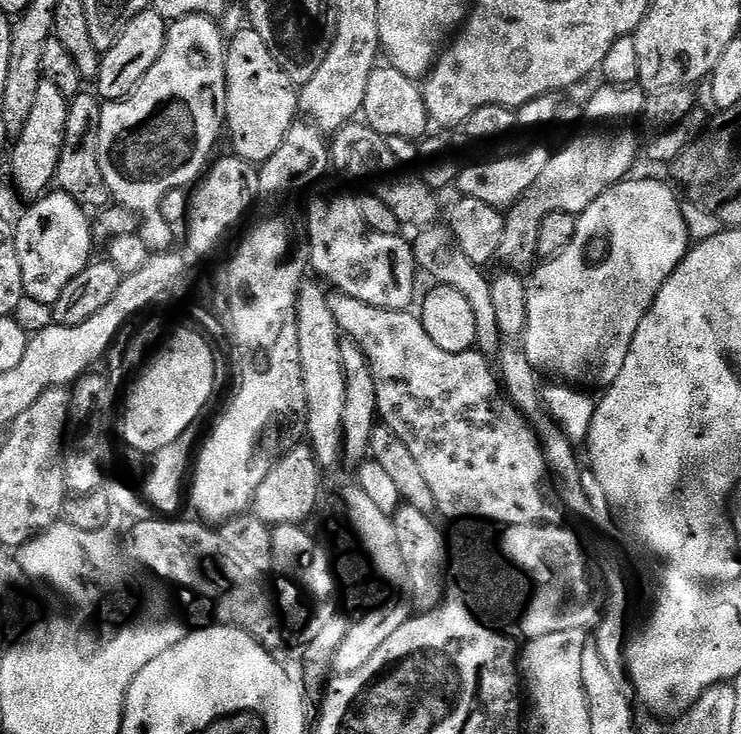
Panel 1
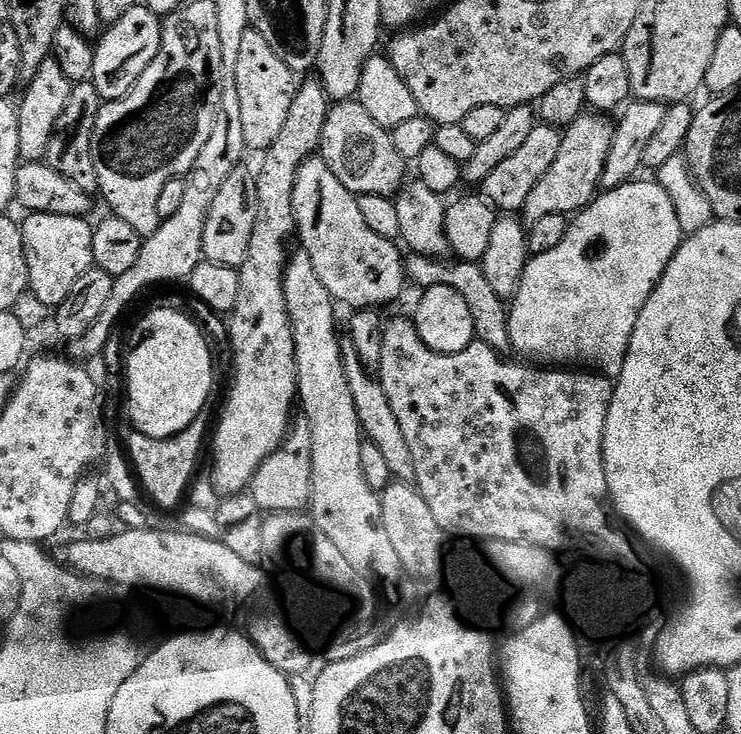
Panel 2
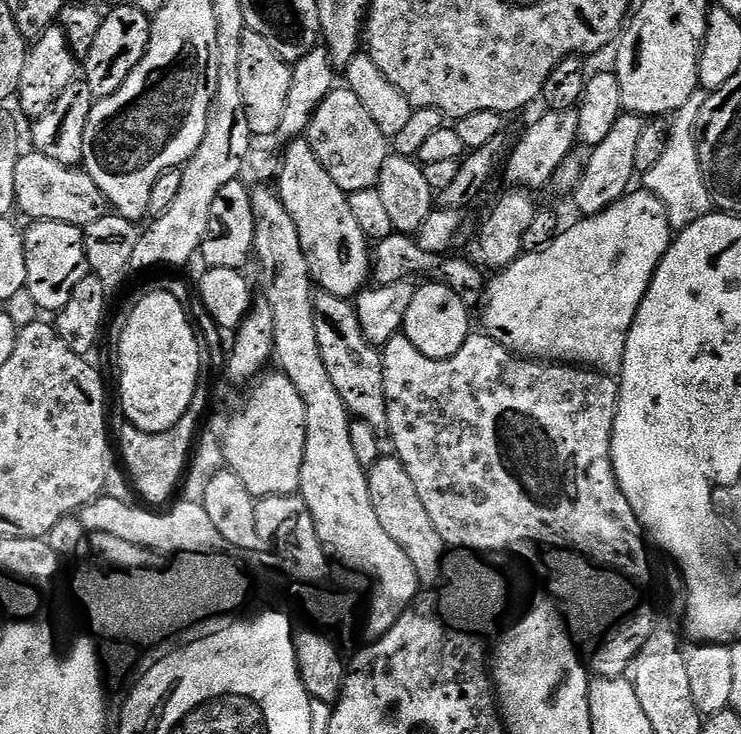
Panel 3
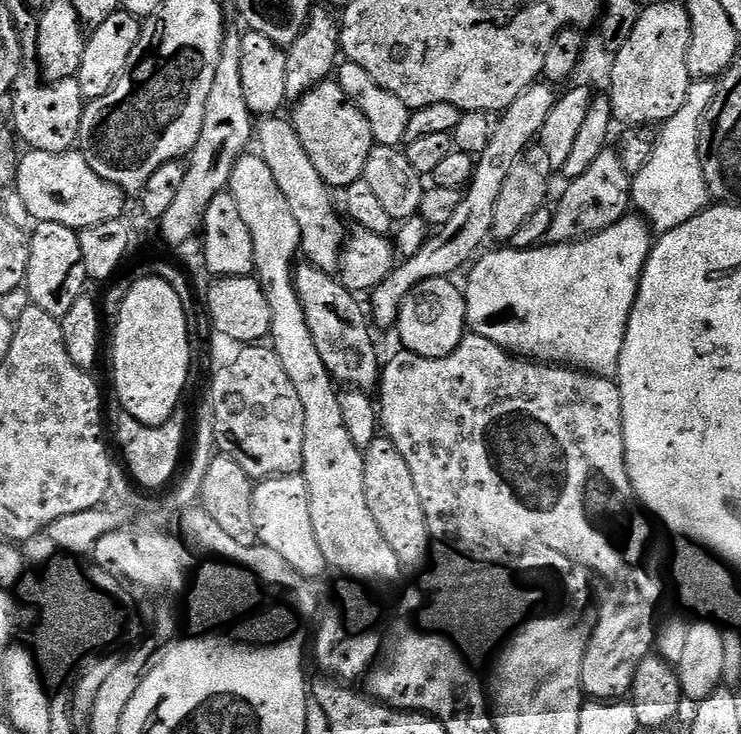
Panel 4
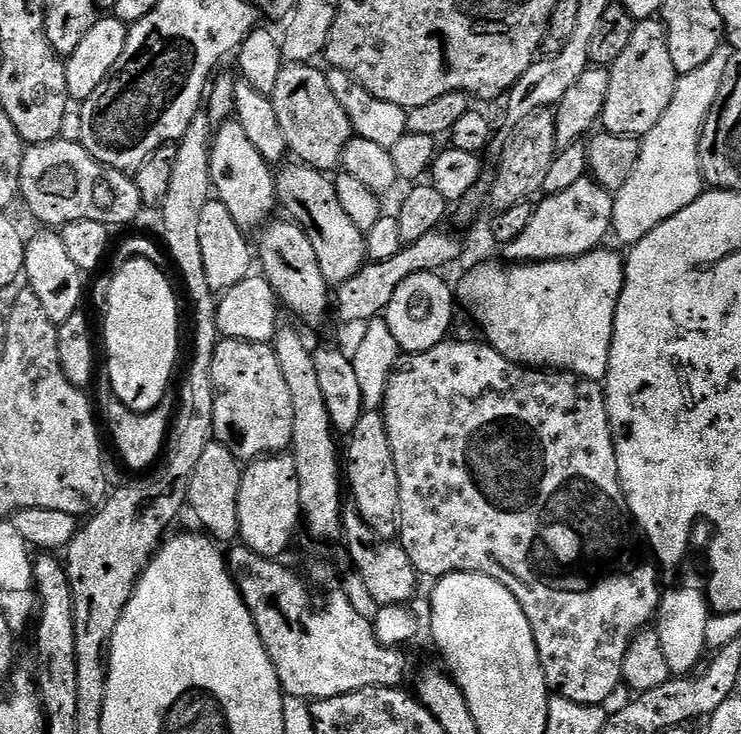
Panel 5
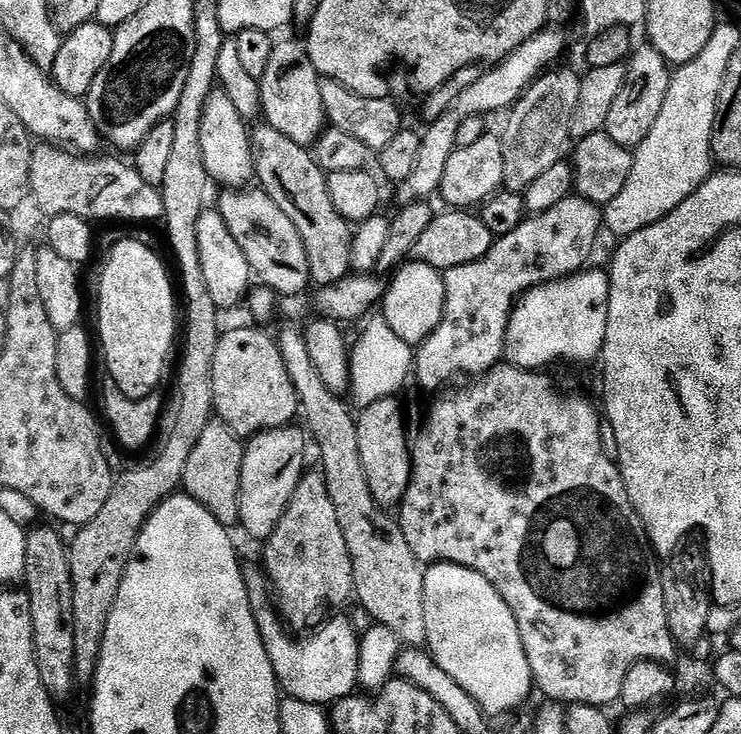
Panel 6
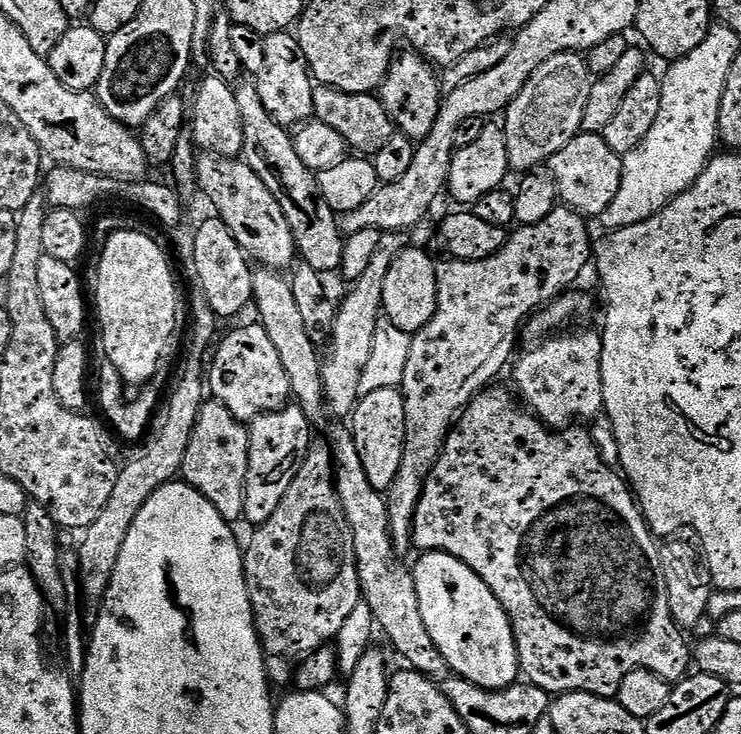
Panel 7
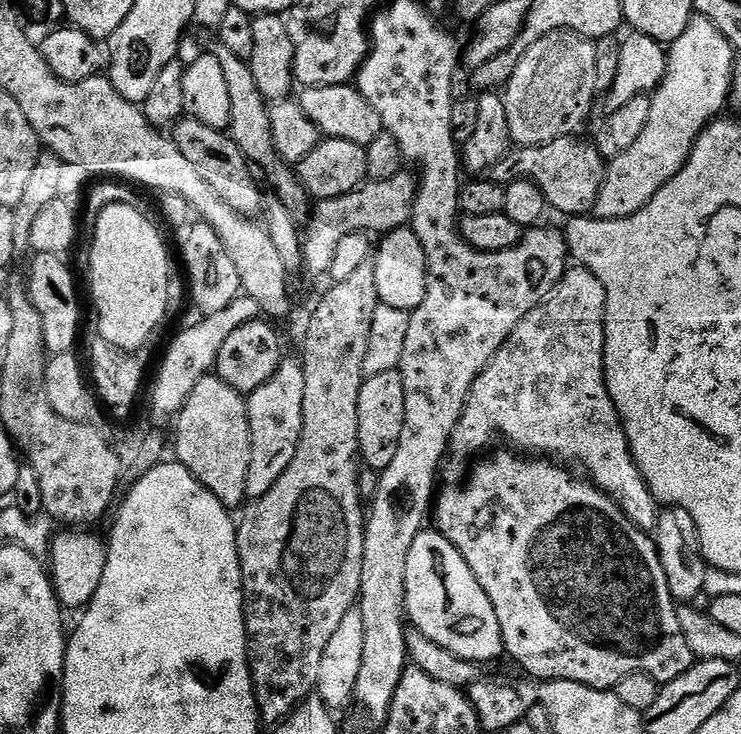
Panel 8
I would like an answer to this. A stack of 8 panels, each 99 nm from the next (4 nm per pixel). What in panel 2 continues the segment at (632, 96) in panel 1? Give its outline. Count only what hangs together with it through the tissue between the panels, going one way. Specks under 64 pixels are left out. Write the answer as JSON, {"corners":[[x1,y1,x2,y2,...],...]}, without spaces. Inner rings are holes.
{"corners":[[600,114,580,115,573,124,563,129,562,150,558,150,554,166,542,174,542,182,538,182,530,198,526,198,522,216,529,225,538,222,538,218,545,214,575,214,596,199,613,133,613,121]]}

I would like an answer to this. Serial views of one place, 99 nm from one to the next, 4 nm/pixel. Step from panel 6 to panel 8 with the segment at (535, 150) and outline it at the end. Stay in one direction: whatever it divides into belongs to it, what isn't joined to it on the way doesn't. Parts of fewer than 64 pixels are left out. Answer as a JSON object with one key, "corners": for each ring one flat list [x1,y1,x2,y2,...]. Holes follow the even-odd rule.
{"corners":[[555,32,545,40,539,40,518,62,514,74,508,79,502,92,506,106,506,122,510,124,510,138,513,145,534,148,554,142,563,136,572,136,584,124,592,112,592,103,597,103,595,90,595,43,584,39,577,32]]}

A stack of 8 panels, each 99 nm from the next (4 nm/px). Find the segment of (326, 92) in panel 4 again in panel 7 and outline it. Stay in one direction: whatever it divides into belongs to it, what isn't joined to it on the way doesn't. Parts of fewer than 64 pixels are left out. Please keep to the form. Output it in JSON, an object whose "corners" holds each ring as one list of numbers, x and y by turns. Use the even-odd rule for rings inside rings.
{"corners":[[291,31,275,32,264,37,264,45,266,62,254,76,262,106,266,106,270,115,285,126,299,126,313,119,314,81,299,39]]}

